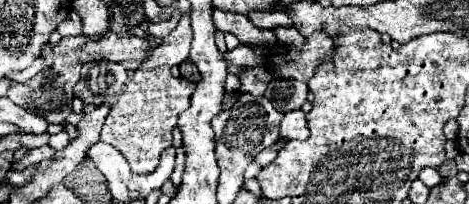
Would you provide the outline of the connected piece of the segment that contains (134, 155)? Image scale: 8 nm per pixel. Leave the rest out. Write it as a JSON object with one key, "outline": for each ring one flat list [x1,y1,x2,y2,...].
{"outline":[[183,16,179,26,163,40,163,44,153,50,151,58,141,62,125,92,119,96,117,104,105,118,101,140,115,146,125,156,135,174,149,174,159,166,163,148,171,144,171,130,177,126,177,116,189,108,189,98,195,90,195,84,189,80,173,78,169,70,171,66,187,60,193,38,191,34,189,16]]}

